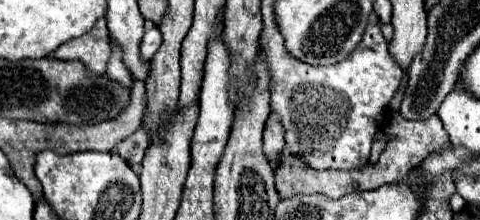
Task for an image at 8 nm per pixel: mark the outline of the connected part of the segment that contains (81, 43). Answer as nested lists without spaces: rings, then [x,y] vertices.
[[[101,17],[91,31],[87,31],[85,35],[71,39],[67,43],[63,43],[51,57],[59,59],[59,61],[71,61],[77,59],[85,65],[87,73],[95,73],[95,75],[103,75],[107,61],[109,61],[109,47],[111,39],[109,39],[109,31],[107,31],[107,23]]]

